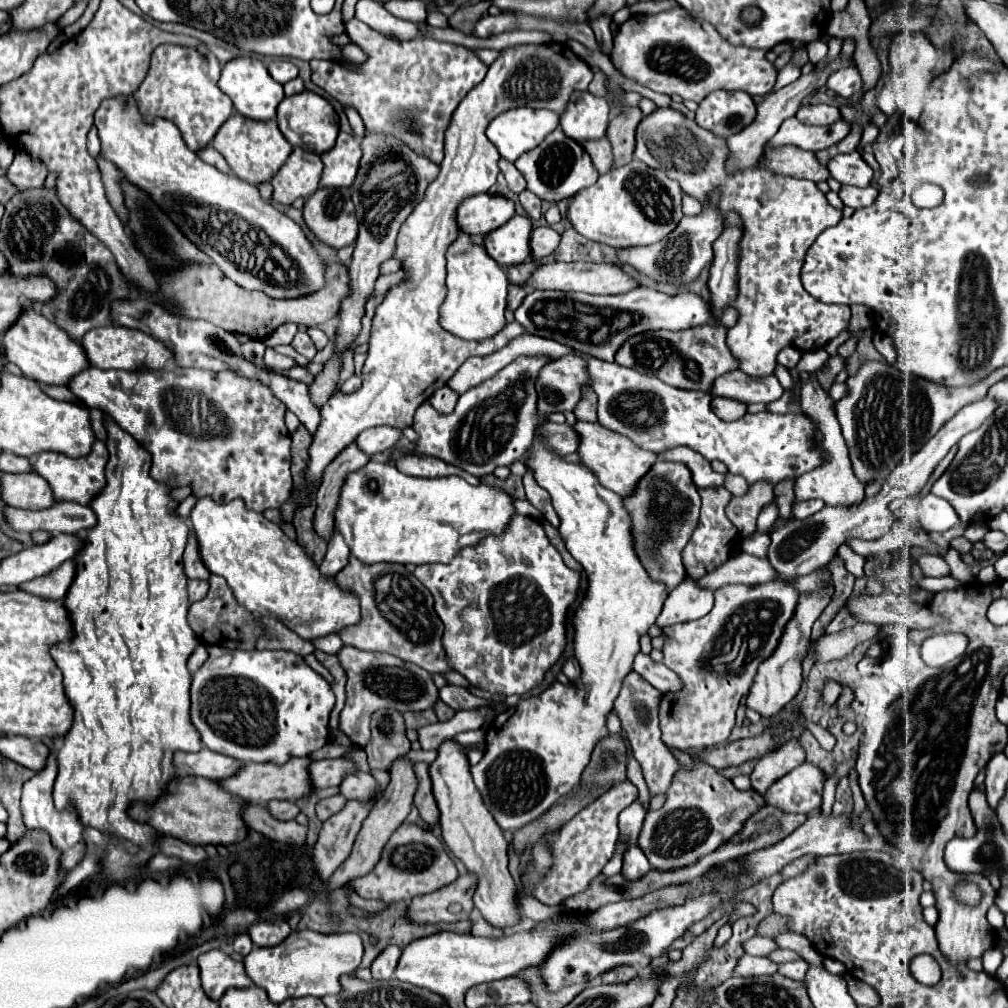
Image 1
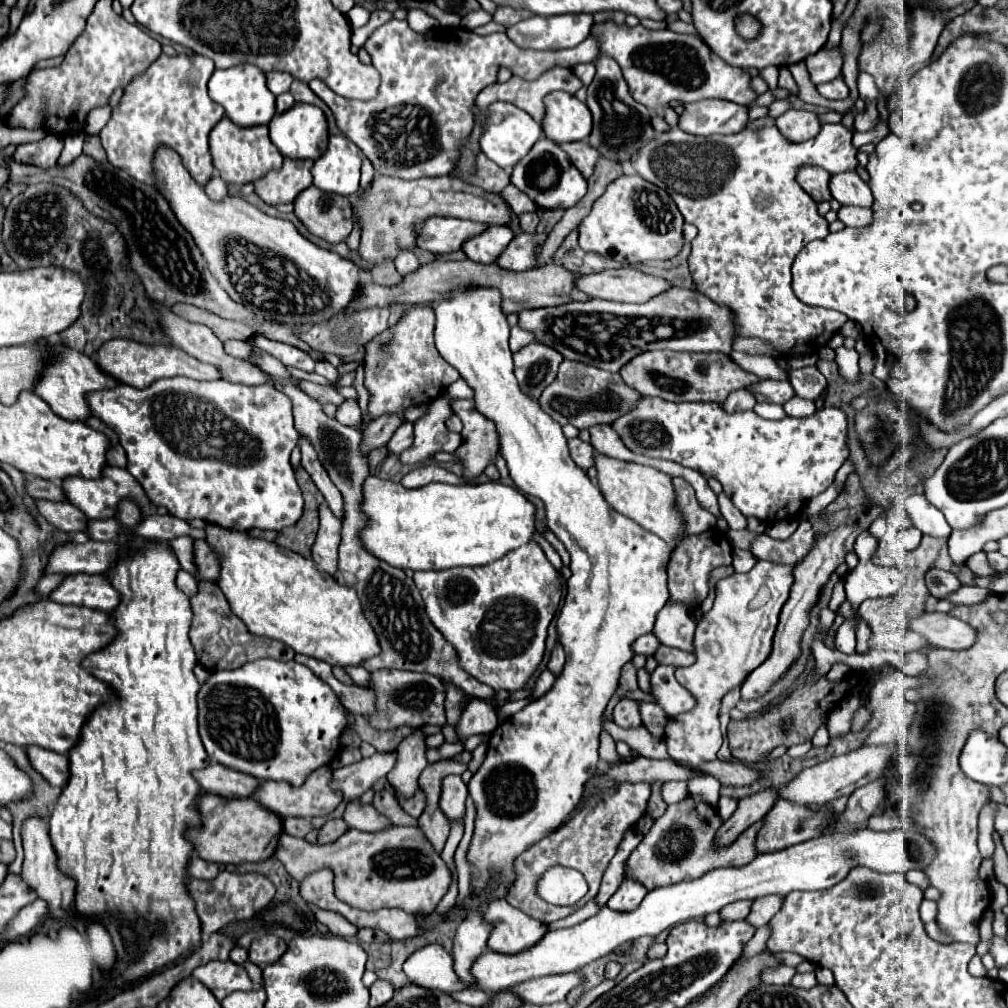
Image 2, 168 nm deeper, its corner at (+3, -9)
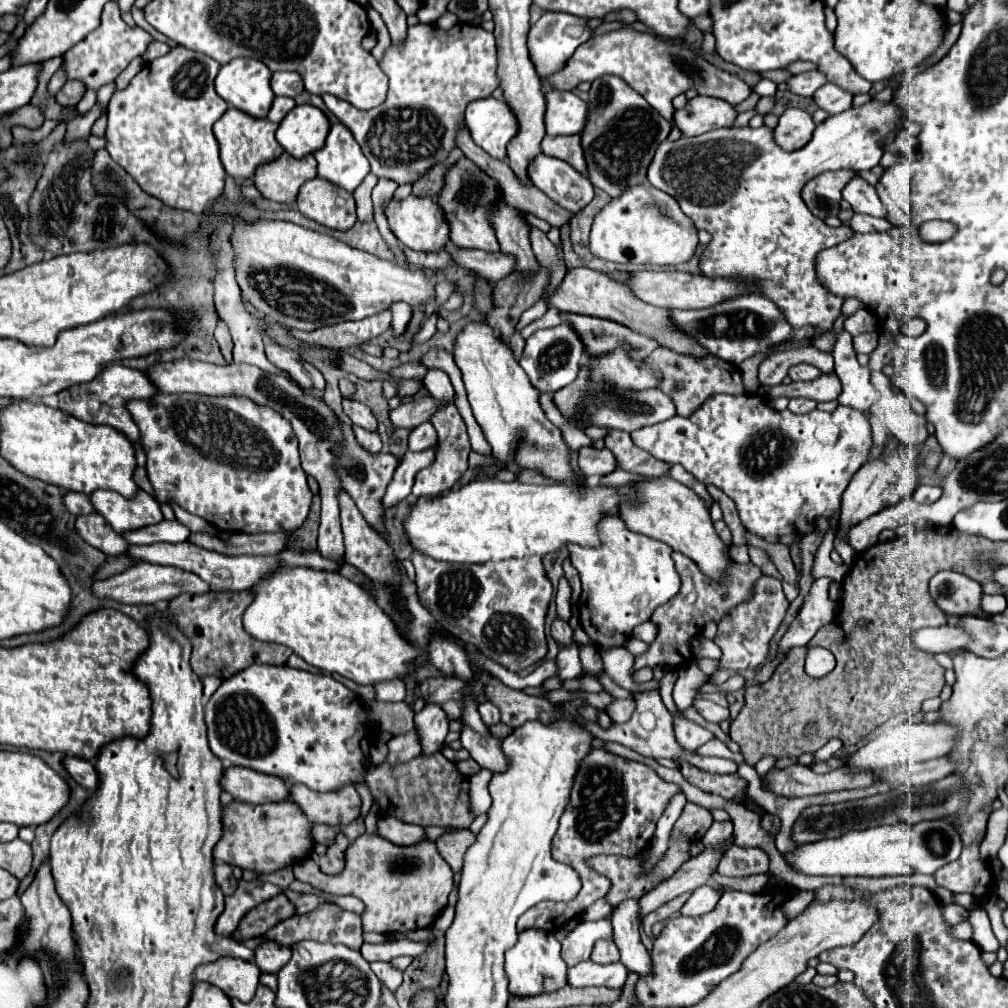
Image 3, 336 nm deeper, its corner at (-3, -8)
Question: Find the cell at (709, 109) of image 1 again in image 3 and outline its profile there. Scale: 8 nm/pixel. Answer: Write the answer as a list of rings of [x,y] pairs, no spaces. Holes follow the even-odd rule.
[[[696,96],[688,100],[684,108],[674,112],[674,124],[684,136],[700,136],[714,128],[732,126],[734,118],[734,106],[728,106],[724,100],[708,96]]]

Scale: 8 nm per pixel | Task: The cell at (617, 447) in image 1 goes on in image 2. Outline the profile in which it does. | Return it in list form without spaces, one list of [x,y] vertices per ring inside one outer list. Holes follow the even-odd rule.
[[[602,453],[594,455],[594,465],[598,471],[596,479],[598,479],[602,495],[618,513],[630,517],[646,531],[656,533],[666,543],[672,543],[682,533],[682,515],[676,509],[676,499],[674,499],[676,495],[670,483],[672,479],[670,475],[654,467],[646,467],[646,465],[638,465],[630,461],[618,461]]]

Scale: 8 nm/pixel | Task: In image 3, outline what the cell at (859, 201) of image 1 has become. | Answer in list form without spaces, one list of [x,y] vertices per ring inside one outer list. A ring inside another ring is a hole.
[[[854,214],[854,218],[850,220],[850,226],[854,232],[886,232],[892,228],[892,224],[884,218],[872,218],[872,216],[864,216],[864,214]]]

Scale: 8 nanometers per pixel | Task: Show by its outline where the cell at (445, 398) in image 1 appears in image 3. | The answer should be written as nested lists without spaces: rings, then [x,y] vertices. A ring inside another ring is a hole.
[[[448,404],[446,408],[440,408],[440,412],[436,412],[436,416],[432,416],[432,426],[436,428],[438,432],[438,450],[436,450],[436,456],[434,456],[434,462],[426,468],[422,468],[418,474],[416,474],[416,480],[414,480],[414,486],[412,486],[412,496],[420,498],[420,496],[438,496],[446,490],[450,490],[456,480],[466,472],[468,468],[468,454],[470,454],[470,440],[468,440],[468,434],[466,434],[466,426],[456,410],[454,404]]]

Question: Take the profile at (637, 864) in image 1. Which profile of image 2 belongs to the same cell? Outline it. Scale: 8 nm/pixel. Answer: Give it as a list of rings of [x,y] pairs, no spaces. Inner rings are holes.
[[[626,877],[622,881],[622,885],[618,887],[618,891],[608,899],[606,905],[614,911],[630,911],[630,909],[636,909],[640,905],[640,901],[644,899],[646,893],[648,893],[648,889],[644,889],[642,883]]]

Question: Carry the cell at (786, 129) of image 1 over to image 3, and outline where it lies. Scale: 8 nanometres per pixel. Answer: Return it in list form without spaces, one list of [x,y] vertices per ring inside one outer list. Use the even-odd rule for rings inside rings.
[[[870,100],[862,106],[852,106],[836,116],[828,116],[822,124],[816,126],[812,140],[796,152],[780,150],[778,144],[774,142],[772,130],[766,126],[756,130],[748,126],[718,128],[694,138],[682,136],[676,142],[666,140],[666,144],[660,144],[648,168],[648,180],[654,188],[676,198],[682,212],[694,222],[696,228],[704,228],[712,234],[712,242],[706,246],[700,260],[700,268],[706,276],[752,276],[754,280],[772,280],[772,284],[768,284],[768,292],[764,292],[762,296],[774,300],[792,326],[802,328],[804,324],[812,324],[818,330],[828,330],[840,316],[844,298],[828,292],[818,282],[816,256],[826,248],[850,240],[854,230],[850,226],[838,228],[826,226],[824,220],[808,212],[806,204],[800,198],[800,192],[808,180],[824,172],[832,170],[862,172],[874,168],[882,158],[878,150],[892,142],[892,136],[900,128],[902,120],[904,112],[896,104]]]

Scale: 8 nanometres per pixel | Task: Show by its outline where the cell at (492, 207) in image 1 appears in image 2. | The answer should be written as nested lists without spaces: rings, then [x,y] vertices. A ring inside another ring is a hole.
[[[432,217],[426,221],[418,233],[418,247],[430,253],[452,253],[462,247],[470,237],[484,233],[490,225],[470,219],[450,219],[450,217]]]

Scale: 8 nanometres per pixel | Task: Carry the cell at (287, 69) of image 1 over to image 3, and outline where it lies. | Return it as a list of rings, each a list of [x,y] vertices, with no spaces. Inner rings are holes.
[[[274,72],[272,74],[272,90],[276,96],[294,98],[304,90],[304,84],[296,72]]]

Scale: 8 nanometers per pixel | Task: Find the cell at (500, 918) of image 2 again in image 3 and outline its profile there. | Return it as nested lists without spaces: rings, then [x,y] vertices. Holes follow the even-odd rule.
[[[520,932],[518,942],[506,954],[506,974],[510,980],[510,994],[524,998],[524,996],[538,996],[546,992],[560,990],[568,984],[568,966],[560,956],[560,942],[554,934],[548,932]]]

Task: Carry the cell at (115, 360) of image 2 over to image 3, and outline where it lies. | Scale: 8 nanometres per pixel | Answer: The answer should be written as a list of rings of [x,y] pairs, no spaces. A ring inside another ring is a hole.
[[[176,360],[176,362],[160,362],[154,364],[148,372],[150,380],[156,384],[160,392],[166,394],[204,394],[204,396],[244,396],[250,398],[258,406],[268,406],[282,414],[290,424],[292,430],[300,442],[300,458],[302,468],[306,474],[316,478],[320,486],[320,500],[322,500],[322,512],[320,512],[320,528],[318,528],[318,550],[328,556],[340,560],[344,554],[344,540],[342,540],[342,528],[340,528],[340,506],[338,506],[338,494],[344,490],[338,470],[336,470],[336,446],[344,440],[342,424],[336,412],[322,400],[314,398],[310,394],[304,394],[300,386],[296,386],[288,376],[284,374],[268,374],[256,366],[250,364],[230,364],[230,366],[216,366],[208,362],[198,360]]]

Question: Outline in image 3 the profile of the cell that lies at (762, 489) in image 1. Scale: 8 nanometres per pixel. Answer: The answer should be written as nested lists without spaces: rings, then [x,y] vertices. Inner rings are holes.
[[[612,430],[606,438],[606,448],[616,456],[618,460],[618,468],[628,470],[628,472],[636,472],[642,476],[664,476],[664,472],[668,472],[668,464],[652,458],[648,452],[636,448],[636,444],[632,442],[628,432],[620,432],[620,430]]]

